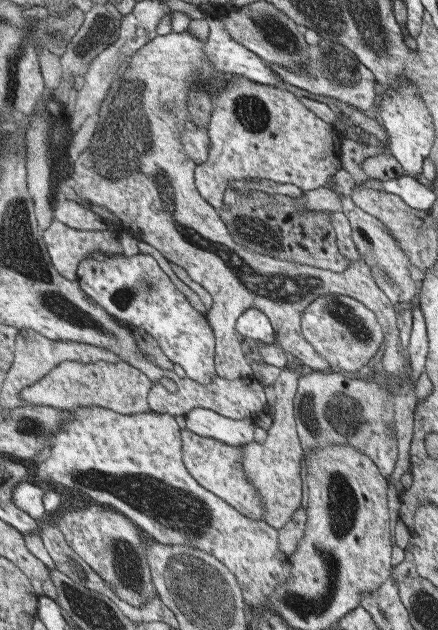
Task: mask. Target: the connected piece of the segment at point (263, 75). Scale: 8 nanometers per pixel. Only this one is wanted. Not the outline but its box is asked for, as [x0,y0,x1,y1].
[205,16,283,88]

